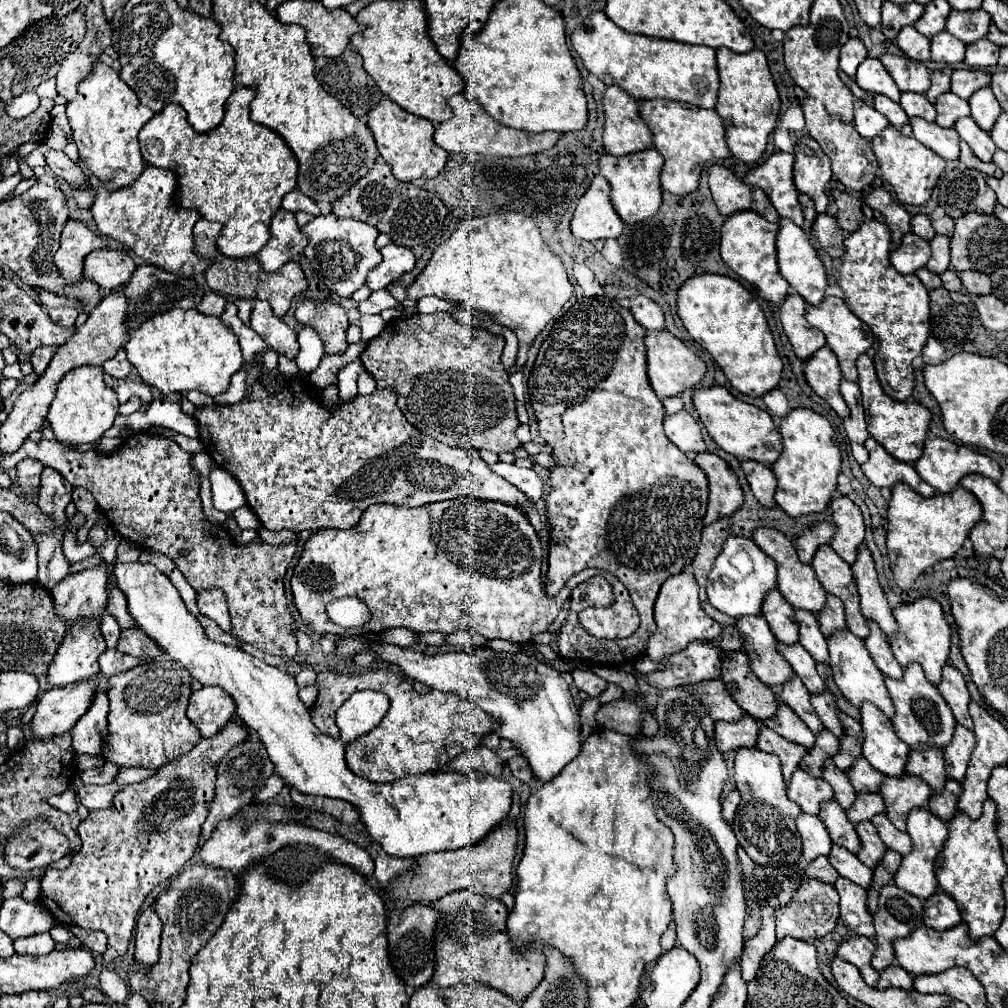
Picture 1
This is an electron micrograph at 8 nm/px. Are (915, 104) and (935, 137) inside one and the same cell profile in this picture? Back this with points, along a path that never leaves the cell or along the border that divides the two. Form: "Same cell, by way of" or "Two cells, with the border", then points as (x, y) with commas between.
Two cells, with the border (910, 119), (914, 117), (919, 117), (924, 118), (925, 120), (929, 120), (929, 122), (935, 121)

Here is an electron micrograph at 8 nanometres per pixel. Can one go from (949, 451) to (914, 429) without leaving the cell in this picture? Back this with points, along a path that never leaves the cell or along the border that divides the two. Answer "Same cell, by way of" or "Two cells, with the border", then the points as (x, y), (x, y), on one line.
Two cells, with the border (914, 464), (922, 456), (925, 447), (925, 440), (928, 439)

